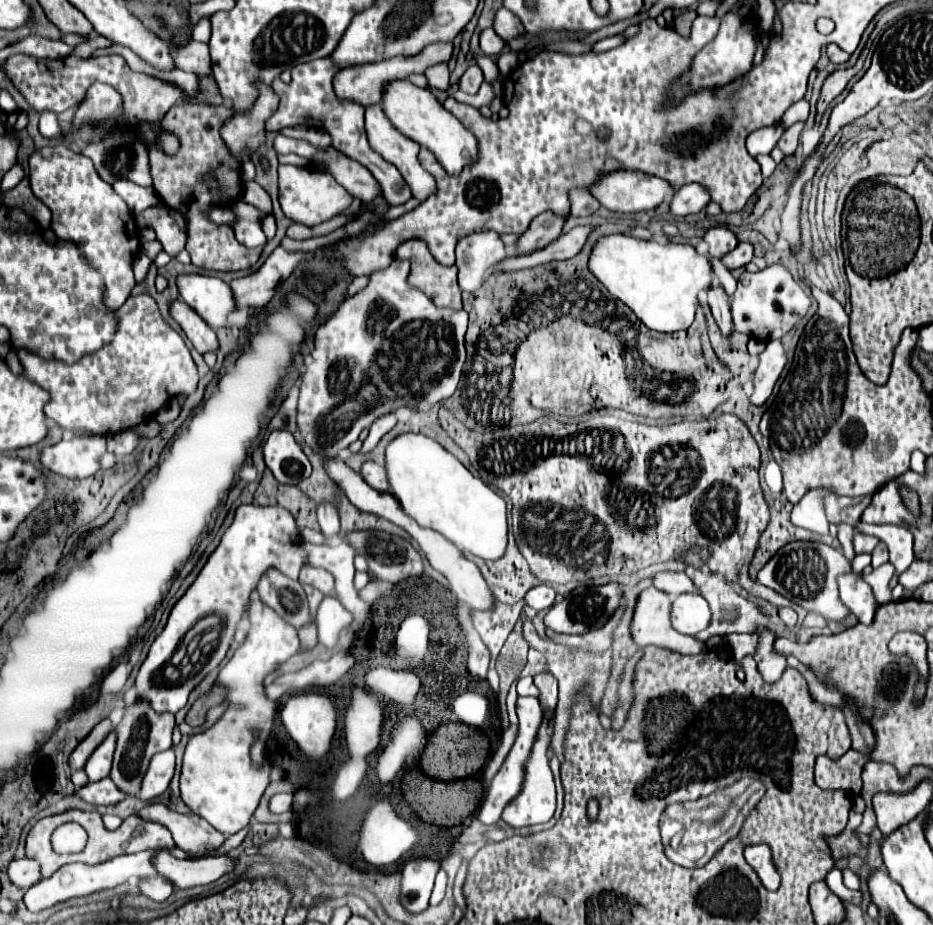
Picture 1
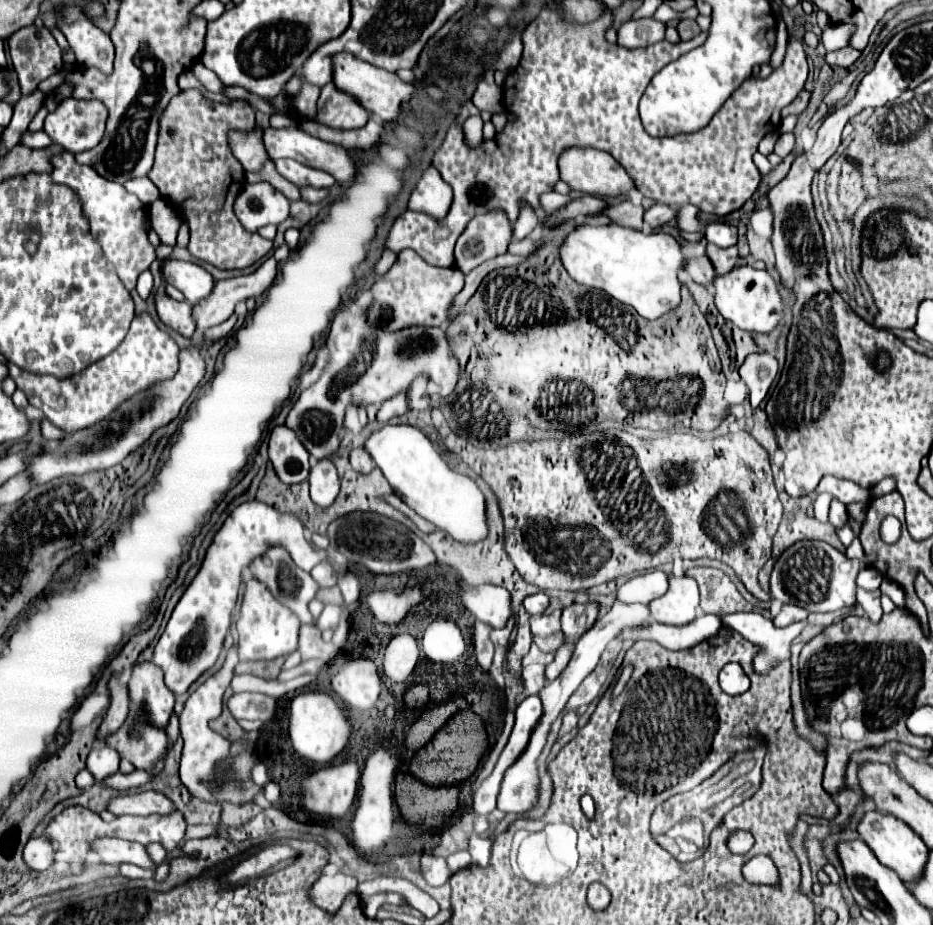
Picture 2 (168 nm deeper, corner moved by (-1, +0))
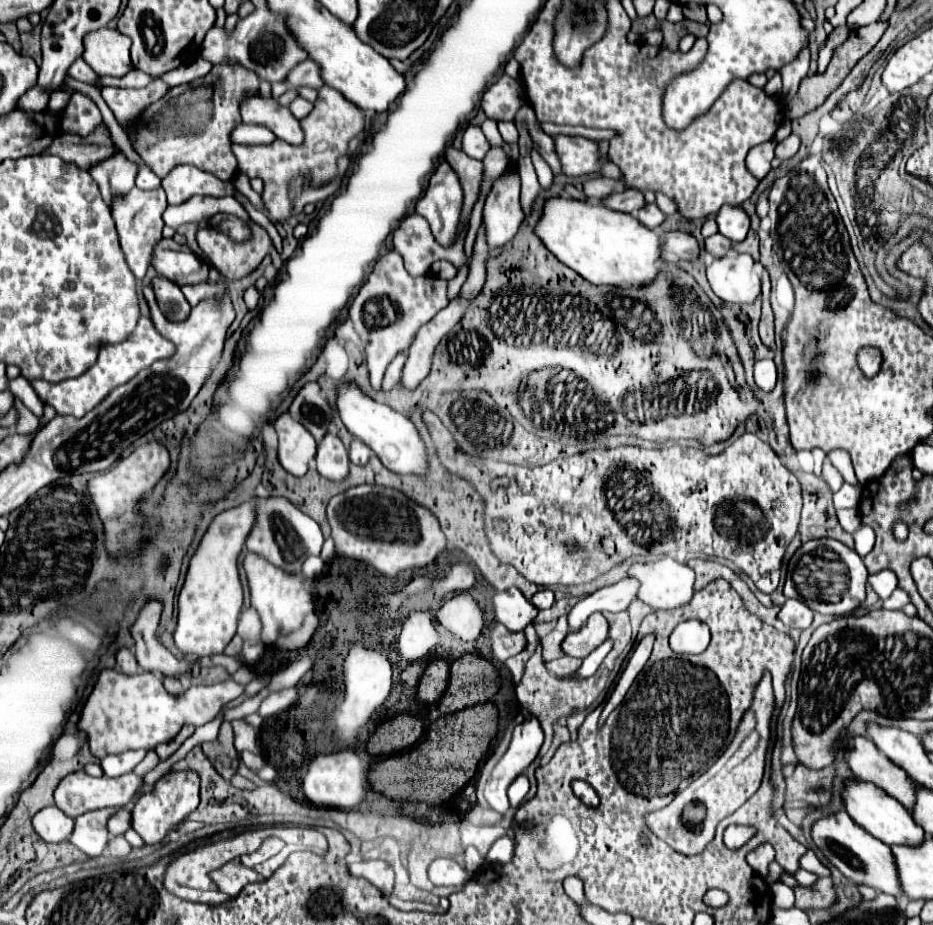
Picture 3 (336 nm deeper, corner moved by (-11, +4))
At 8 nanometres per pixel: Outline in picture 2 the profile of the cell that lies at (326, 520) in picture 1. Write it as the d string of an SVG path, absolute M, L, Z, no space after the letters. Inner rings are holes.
M331 458L313 462L309 472L309 484L311 484L311 500L315 504L327 508L335 502L339 494L339 474Z

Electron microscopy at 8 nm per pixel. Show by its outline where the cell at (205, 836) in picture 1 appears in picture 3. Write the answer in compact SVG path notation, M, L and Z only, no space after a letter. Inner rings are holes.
M83 770L75 772L71 776L67 776L55 790L55 804L57 808L61 808L67 816L77 818L89 810L101 810L101 808L117 808L117 806L127 806L131 800L151 794L155 790L153 784L145 784L145 780L133 772L123 774L119 778L91 778L87 776Z

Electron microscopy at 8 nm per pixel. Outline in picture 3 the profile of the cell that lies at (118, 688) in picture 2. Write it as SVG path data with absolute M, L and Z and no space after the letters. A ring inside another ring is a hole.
M121 648L121 650L117 652L117 664L121 666L121 672L123 672L123 674L139 674L137 660L135 660L135 656L133 656L127 648Z

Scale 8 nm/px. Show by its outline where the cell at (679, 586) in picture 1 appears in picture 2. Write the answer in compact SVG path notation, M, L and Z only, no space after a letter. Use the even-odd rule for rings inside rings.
M647 572L629 578L619 590L617 590L617 600L623 604L647 604L653 598L665 594L667 590L667 574L665 572Z

